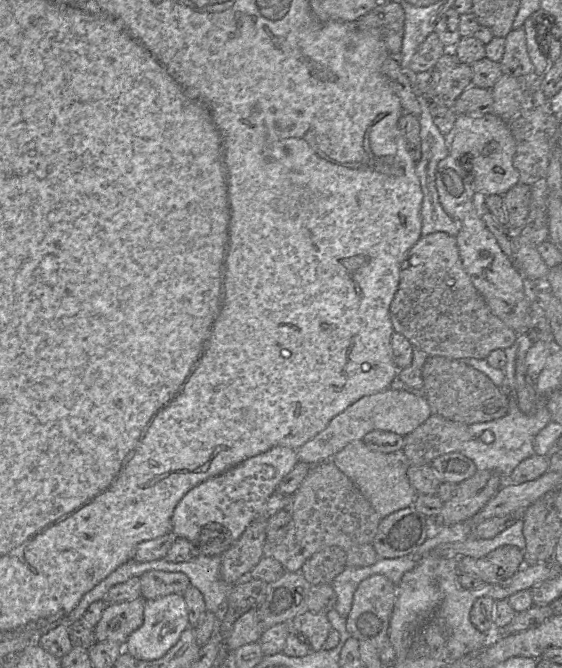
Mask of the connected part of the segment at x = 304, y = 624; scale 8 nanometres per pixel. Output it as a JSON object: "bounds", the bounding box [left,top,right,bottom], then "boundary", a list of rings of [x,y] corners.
{"bounds":[291,610,332,651],"boundary":[[[307,610],[297,615],[291,622],[291,628],[302,634],[311,651],[323,649],[323,645],[332,630],[332,625],[324,613]]]}

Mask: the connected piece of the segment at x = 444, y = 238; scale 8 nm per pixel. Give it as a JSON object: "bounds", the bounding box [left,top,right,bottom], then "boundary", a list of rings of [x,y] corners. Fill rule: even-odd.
{"bounds":[390,232,517,359],"boundary":[[[444,232],[422,236],[408,252],[400,271],[398,290],[390,304],[393,329],[429,356],[486,359],[496,350],[515,344],[517,334],[493,314],[463,268],[456,237]]]}

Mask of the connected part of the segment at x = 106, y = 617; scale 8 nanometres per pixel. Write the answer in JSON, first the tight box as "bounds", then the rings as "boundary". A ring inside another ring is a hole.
{"bounds":[94,596,146,645],"boundary":[[[142,596],[107,604],[94,628],[96,642],[113,641],[124,645],[129,635],[143,623],[146,599]]]}

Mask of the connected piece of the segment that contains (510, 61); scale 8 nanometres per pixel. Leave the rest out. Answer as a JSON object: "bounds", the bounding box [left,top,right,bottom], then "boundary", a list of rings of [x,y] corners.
{"bounds":[499,28,535,77],"boundary":[[[523,28],[512,29],[505,37],[504,54],[499,64],[504,75],[517,77],[535,72],[527,51]]]}

